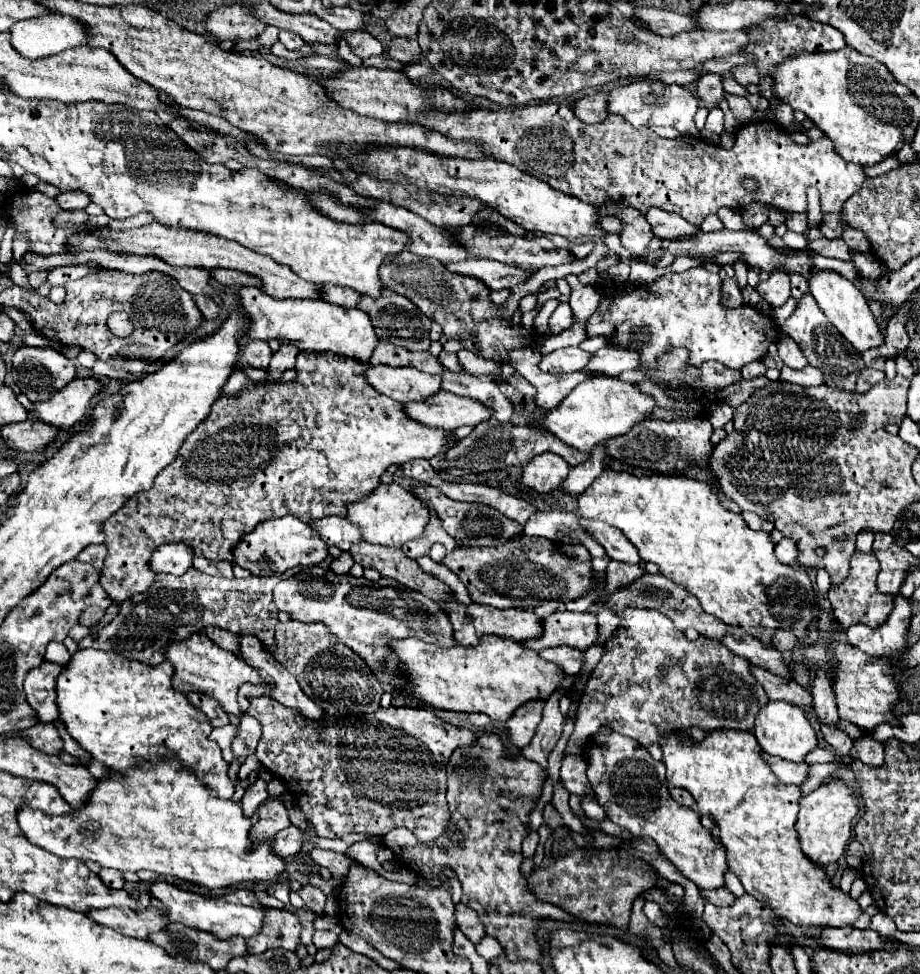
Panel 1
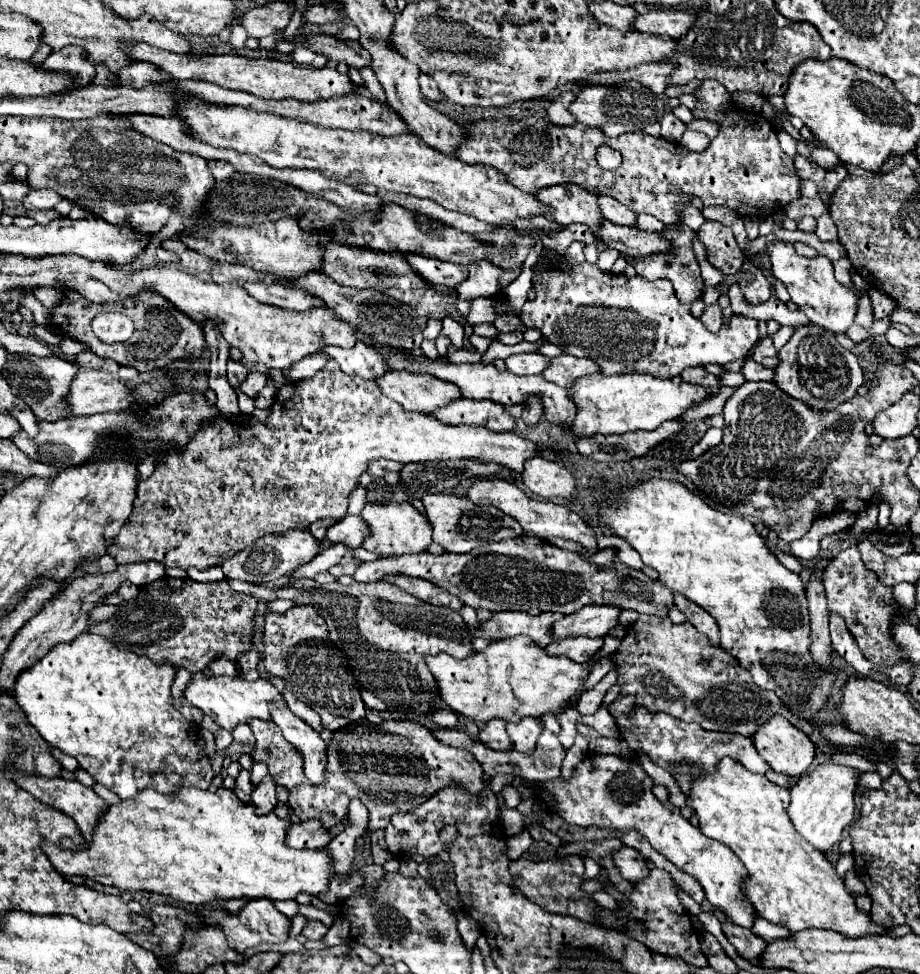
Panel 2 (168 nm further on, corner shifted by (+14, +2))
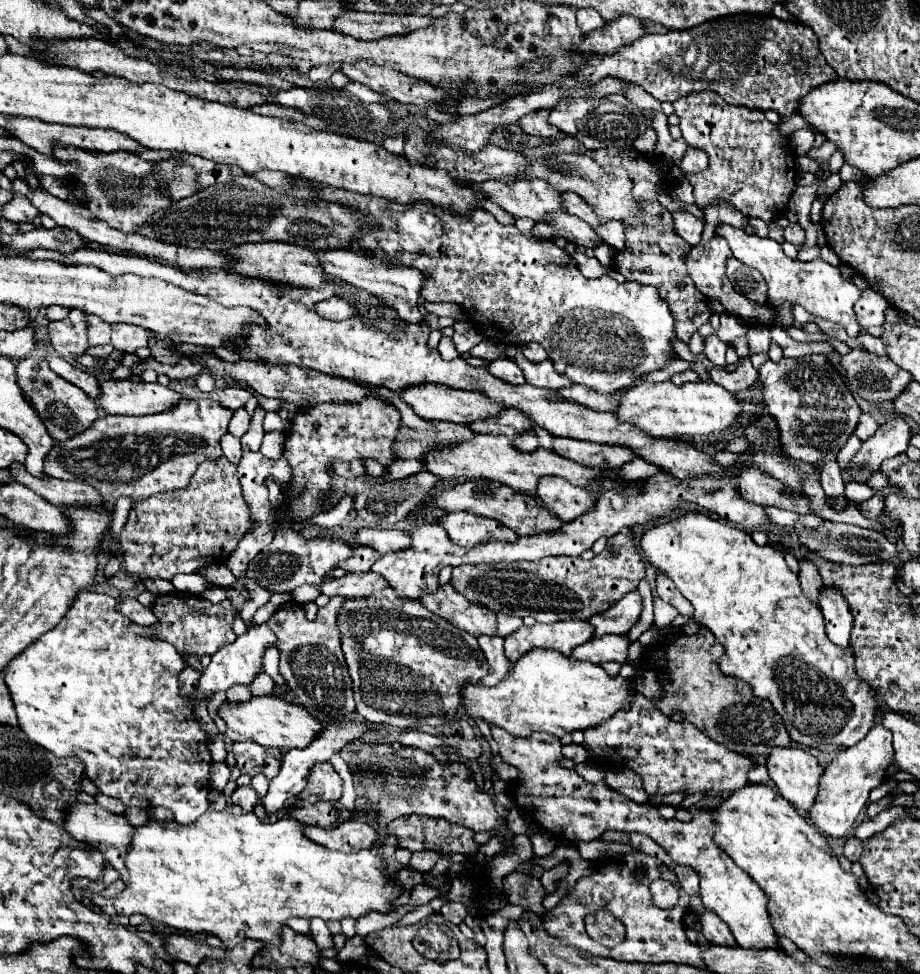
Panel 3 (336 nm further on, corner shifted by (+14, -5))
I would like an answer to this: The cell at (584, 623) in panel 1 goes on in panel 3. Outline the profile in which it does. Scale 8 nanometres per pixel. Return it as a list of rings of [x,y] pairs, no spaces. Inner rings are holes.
[[[638,591],[628,593],[605,613],[592,615],[588,623],[592,623],[594,637],[600,635],[626,635],[628,629],[638,621],[642,613],[642,599]]]

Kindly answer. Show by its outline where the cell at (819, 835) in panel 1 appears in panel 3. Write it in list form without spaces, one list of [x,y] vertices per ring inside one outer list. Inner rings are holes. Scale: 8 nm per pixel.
[[[880,723],[868,731],[868,735],[850,749],[838,753],[838,757],[824,769],[820,775],[820,787],[816,795],[816,803],[810,811],[810,823],[816,825],[820,833],[828,839],[846,837],[852,829],[860,809],[868,803],[868,795],[874,787],[878,787],[886,775],[886,769],[892,765],[892,735]]]

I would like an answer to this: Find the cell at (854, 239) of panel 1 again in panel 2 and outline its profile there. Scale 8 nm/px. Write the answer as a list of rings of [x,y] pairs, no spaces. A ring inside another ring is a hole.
[[[827,202],[826,214],[822,214],[818,218],[818,228],[816,228],[816,236],[822,240],[822,242],[830,242],[830,240],[836,240],[836,226],[832,224],[832,218],[828,216],[829,203]]]

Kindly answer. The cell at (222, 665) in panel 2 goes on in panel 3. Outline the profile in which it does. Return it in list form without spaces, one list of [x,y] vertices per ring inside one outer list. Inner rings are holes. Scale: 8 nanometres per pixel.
[[[244,685],[230,687],[230,689],[226,691],[226,699],[228,699],[228,701],[232,701],[232,703],[238,703],[238,701],[248,701],[250,697],[252,697],[252,693],[250,693],[250,689],[248,689],[248,687],[244,687]]]

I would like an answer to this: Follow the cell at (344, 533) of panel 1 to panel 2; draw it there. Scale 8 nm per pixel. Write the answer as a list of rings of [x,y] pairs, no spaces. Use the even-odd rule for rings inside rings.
[[[346,516],[344,520],[328,528],[326,540],[330,544],[344,544],[348,548],[358,548],[368,538],[368,534],[370,528],[362,516]]]

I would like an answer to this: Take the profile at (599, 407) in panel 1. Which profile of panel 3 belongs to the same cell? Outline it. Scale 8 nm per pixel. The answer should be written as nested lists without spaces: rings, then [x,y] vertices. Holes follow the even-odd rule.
[[[672,381],[662,383],[636,383],[630,389],[624,389],[624,399],[620,399],[620,411],[614,415],[622,421],[648,431],[654,437],[676,437],[676,435],[708,435],[730,427],[736,415],[742,413],[736,395],[728,393],[718,383],[684,383],[674,385]]]

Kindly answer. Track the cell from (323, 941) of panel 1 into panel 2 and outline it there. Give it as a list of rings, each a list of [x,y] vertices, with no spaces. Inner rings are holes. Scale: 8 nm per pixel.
[[[310,920],[310,922],[304,926],[302,936],[306,936],[308,940],[320,940],[320,938],[324,938],[326,932],[328,932],[328,928],[326,928],[322,922],[318,922],[318,920]]]

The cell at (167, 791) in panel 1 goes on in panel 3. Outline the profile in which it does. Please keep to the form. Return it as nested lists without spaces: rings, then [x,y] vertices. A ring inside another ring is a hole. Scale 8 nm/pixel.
[[[234,803],[222,811],[206,811],[190,825],[148,819],[144,825],[134,827],[124,861],[130,879],[118,897],[106,899],[90,889],[82,889],[94,905],[112,915],[140,913],[174,929],[214,933],[226,947],[238,945],[244,937],[276,945],[290,917],[340,921],[344,917],[358,919],[372,909],[384,913],[390,911],[390,903],[404,891],[404,887],[392,885],[382,873],[384,863],[376,851],[328,851],[304,835],[300,821],[278,819],[274,823],[262,823],[254,813],[244,813]]]

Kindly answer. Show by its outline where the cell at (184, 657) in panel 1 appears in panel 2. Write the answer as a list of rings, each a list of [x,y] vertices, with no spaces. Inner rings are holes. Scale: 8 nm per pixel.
[[[198,672],[192,678],[192,684],[186,688],[186,700],[200,708],[204,714],[208,714],[220,728],[232,732],[238,724],[246,724],[250,718],[260,718],[260,720],[272,720],[268,704],[272,702],[278,708],[284,708],[286,702],[282,694],[278,692],[276,686],[272,686],[268,680],[260,678],[254,682],[248,682],[244,678],[228,678],[228,676],[212,676],[208,678],[206,674]]]

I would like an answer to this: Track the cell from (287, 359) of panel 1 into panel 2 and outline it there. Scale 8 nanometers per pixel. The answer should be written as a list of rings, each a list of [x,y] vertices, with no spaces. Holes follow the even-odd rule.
[[[254,372],[254,374],[250,374],[250,376],[240,384],[240,392],[246,394],[246,396],[250,396],[250,398],[254,400],[254,398],[258,398],[258,394],[260,394],[260,390],[262,390],[264,386],[266,386],[266,376]]]

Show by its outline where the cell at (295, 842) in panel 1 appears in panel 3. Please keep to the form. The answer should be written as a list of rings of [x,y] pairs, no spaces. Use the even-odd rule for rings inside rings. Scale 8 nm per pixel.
[[[358,819],[344,821],[342,825],[334,829],[308,827],[304,833],[314,843],[320,843],[322,847],[328,847],[330,851],[344,851],[344,853],[370,849],[380,837],[380,833],[372,825],[358,821]]]

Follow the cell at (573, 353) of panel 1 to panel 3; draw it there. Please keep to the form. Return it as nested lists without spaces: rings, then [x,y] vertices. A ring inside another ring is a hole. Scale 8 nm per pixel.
[[[496,359],[488,365],[488,371],[502,379],[508,381],[512,385],[522,385],[524,383],[524,371],[520,371],[520,367],[516,367],[516,363],[512,363],[512,359]]]

